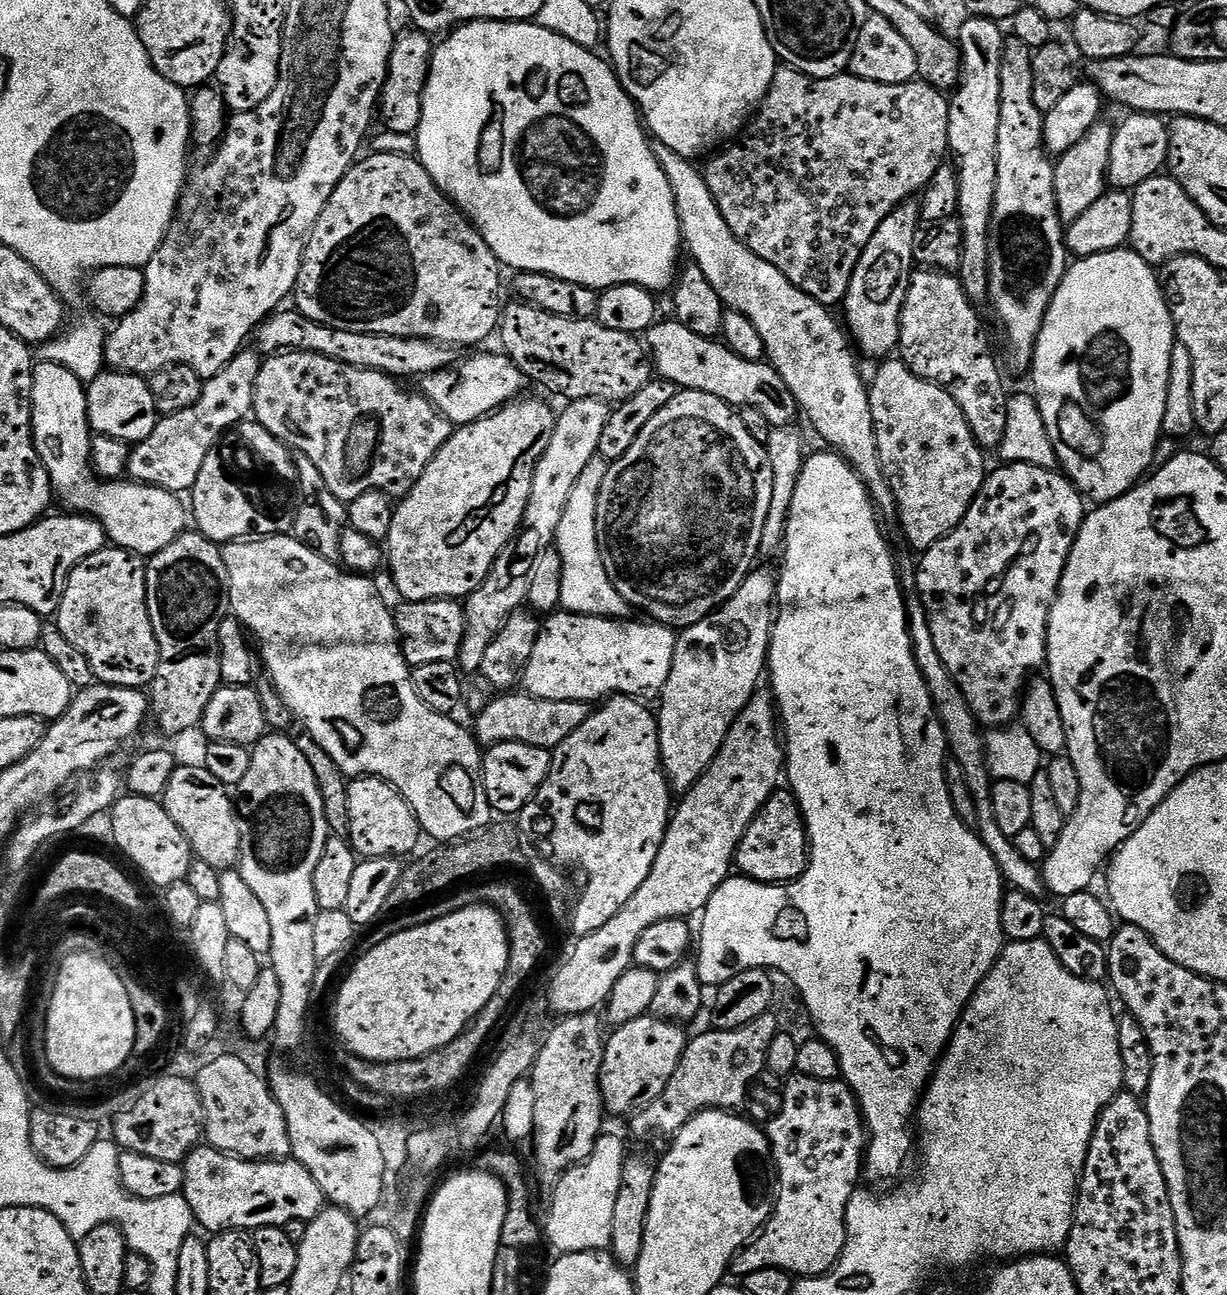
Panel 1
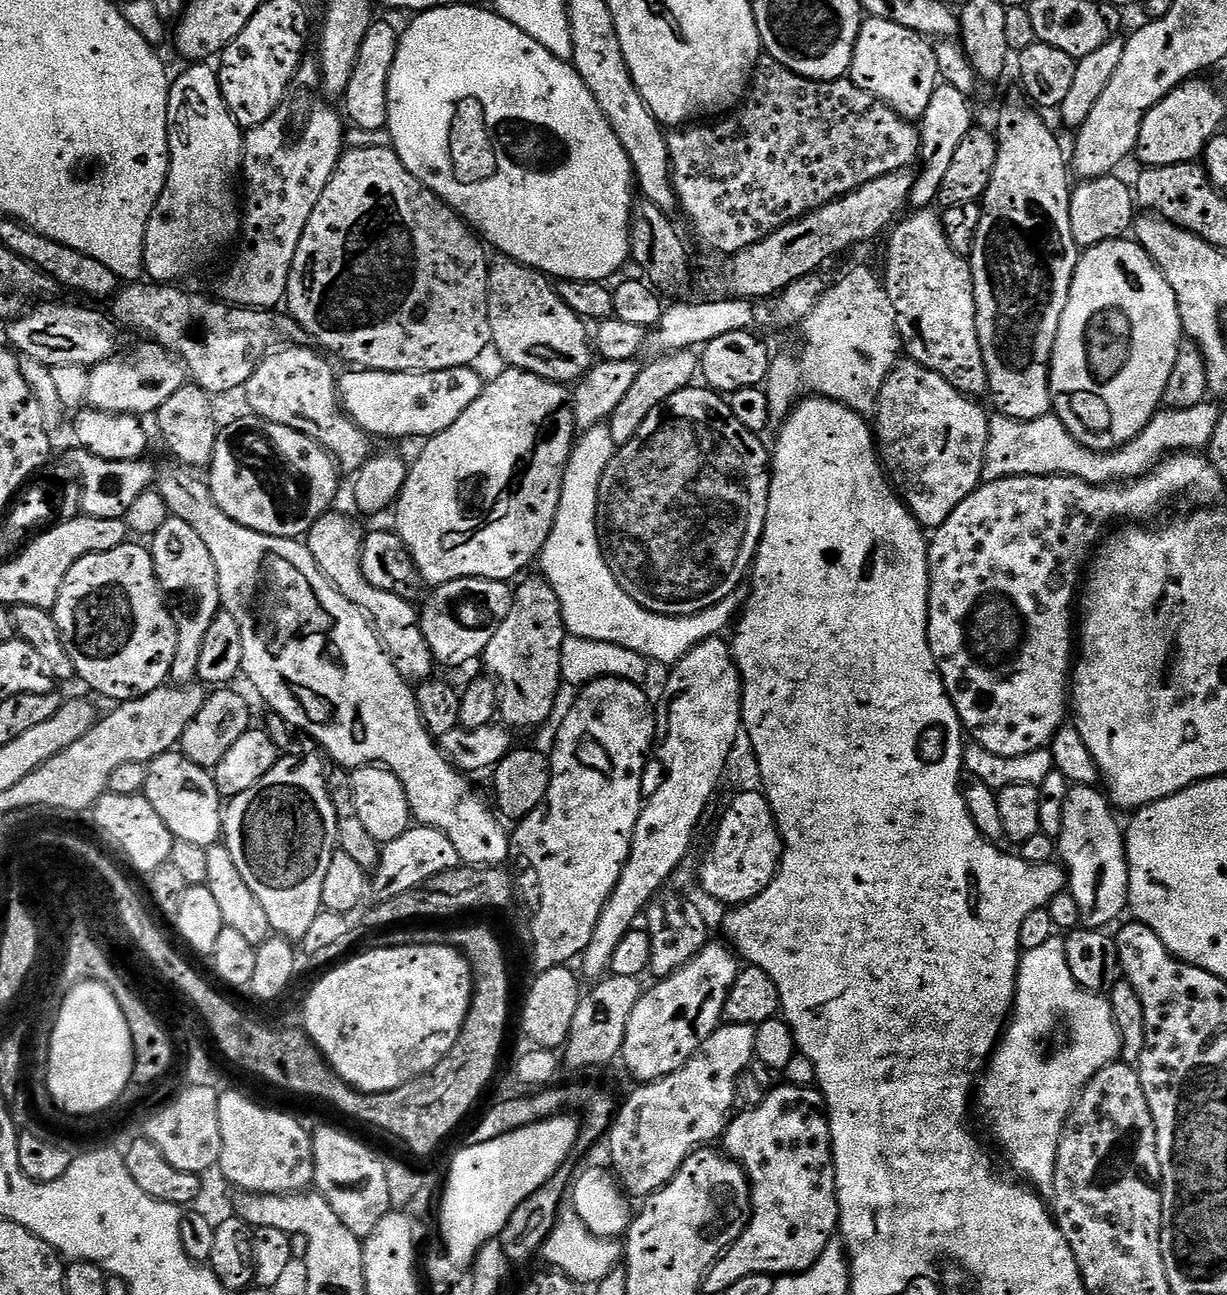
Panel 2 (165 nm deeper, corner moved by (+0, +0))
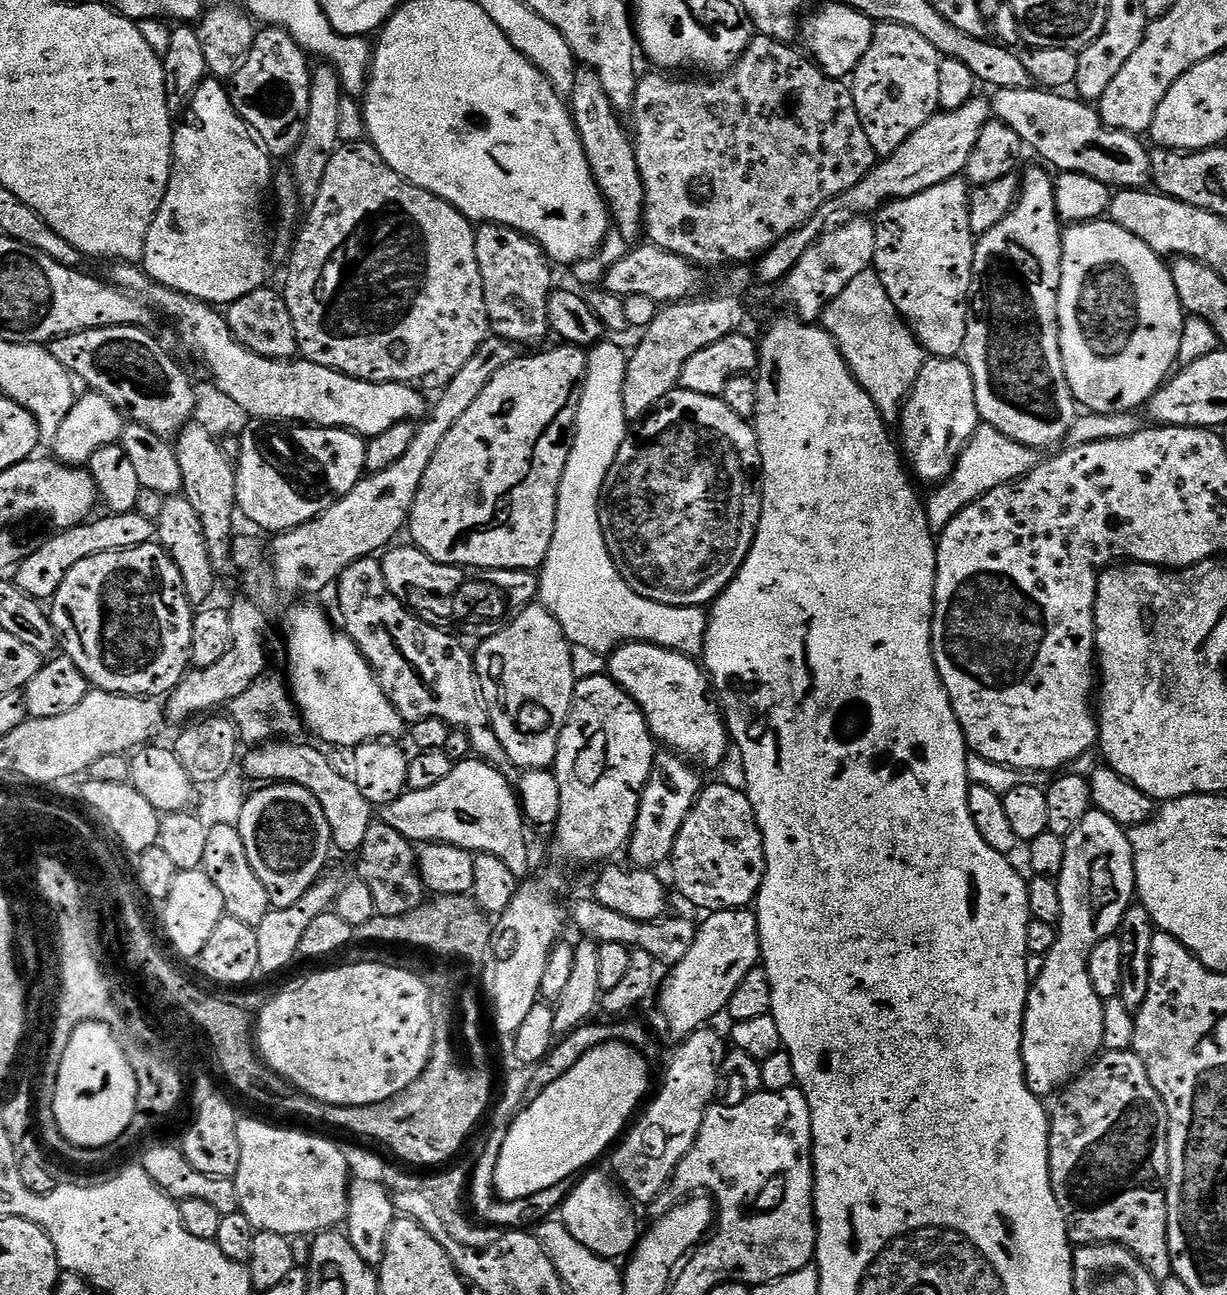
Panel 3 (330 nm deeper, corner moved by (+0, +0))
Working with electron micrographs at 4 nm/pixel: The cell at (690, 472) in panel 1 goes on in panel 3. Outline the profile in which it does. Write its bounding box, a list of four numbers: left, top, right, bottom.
[600,387,764,608]

